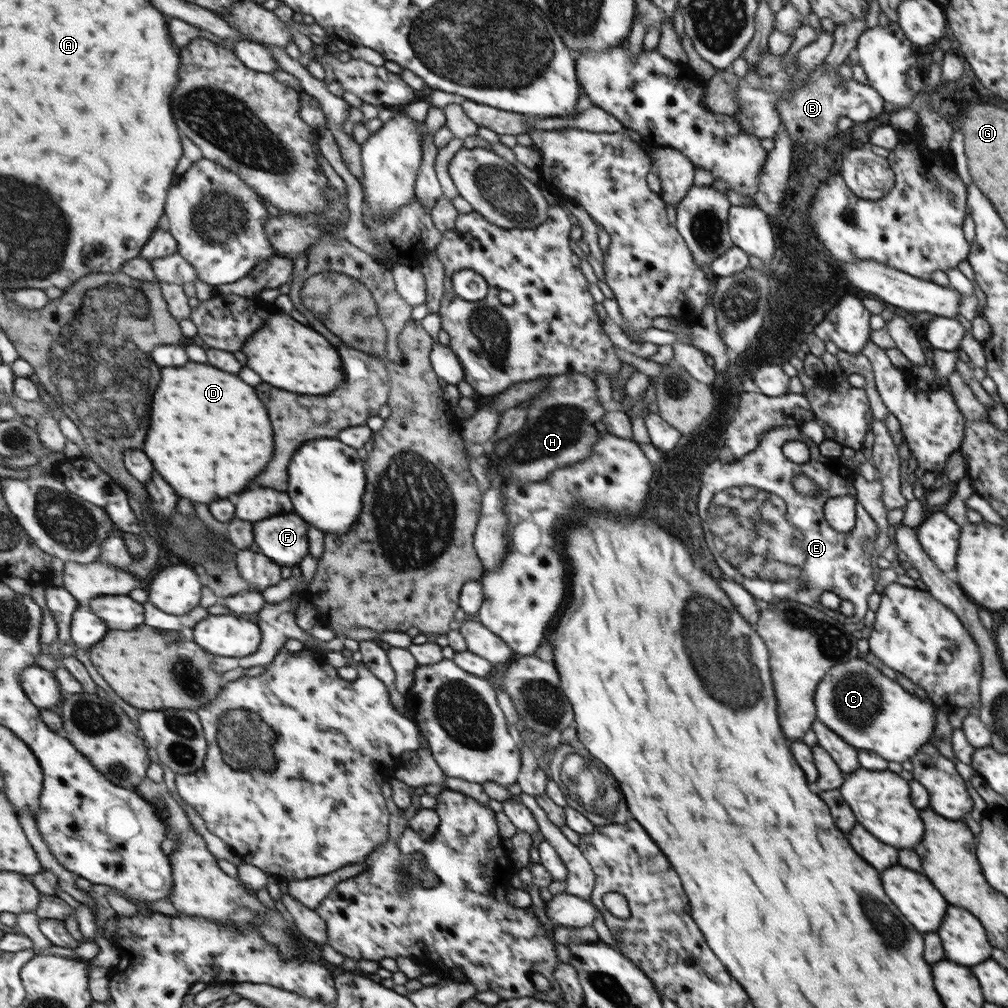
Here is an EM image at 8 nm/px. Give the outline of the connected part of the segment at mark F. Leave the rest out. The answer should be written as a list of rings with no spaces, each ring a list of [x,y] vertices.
[[[295,512],[255,524],[257,548],[281,566],[301,565],[310,553],[308,532],[308,522]]]

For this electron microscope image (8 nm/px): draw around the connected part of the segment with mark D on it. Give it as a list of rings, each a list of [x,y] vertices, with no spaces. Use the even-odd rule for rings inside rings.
[[[189,362],[185,368],[163,370],[159,394],[153,398],[153,428],[149,430],[145,452],[179,496],[205,504],[245,492],[249,484],[265,472],[275,452],[275,432],[269,410],[253,386],[215,366]]]

